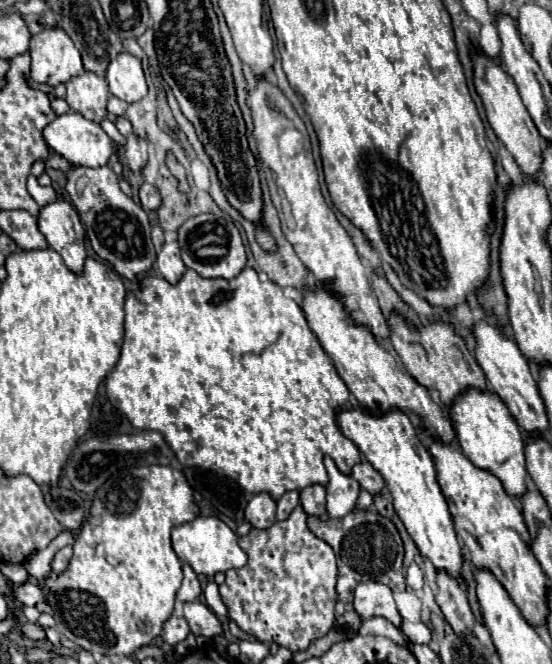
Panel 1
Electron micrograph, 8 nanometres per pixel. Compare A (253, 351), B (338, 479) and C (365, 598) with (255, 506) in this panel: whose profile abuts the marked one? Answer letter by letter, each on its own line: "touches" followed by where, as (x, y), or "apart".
A: touches (267, 493)
B: apart
C: apart

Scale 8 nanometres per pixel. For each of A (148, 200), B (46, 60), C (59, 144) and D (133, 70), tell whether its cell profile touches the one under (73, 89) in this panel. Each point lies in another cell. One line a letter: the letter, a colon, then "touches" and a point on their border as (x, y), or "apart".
A: apart
B: touches (73, 76)
C: touches (84, 117)
D: touches (108, 85)

